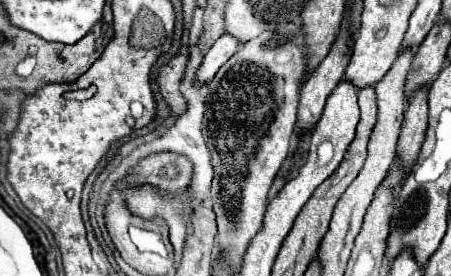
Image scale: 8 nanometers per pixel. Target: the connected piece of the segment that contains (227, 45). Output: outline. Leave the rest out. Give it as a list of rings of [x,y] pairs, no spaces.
[[[223,34],[223,36],[209,48],[209,52],[205,54],[201,66],[197,68],[195,84],[197,84],[197,86],[203,86],[205,82],[213,80],[213,74],[237,52],[237,48],[239,48],[239,42],[235,42],[229,34]]]

